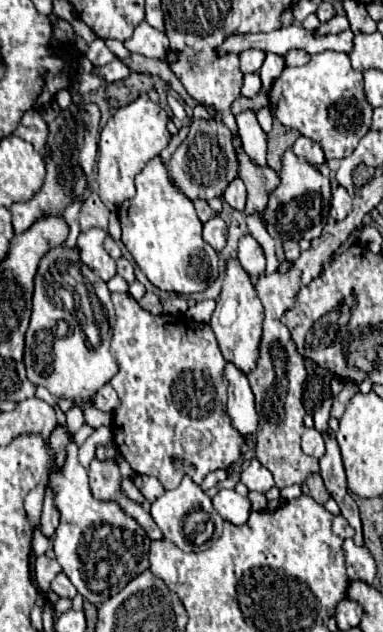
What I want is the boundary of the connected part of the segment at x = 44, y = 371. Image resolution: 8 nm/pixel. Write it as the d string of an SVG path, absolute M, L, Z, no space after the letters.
M57 246L51 248L39 262L39 270L35 274L33 288L33 308L31 322L25 338L25 370L27 378L35 386L45 386L53 396L67 398L77 406L91 406L97 390L107 384L117 372L115 356L109 350L111 342L111 320L113 320L113 304L109 298L109 290L105 290L105 282L79 262L77 248Z

